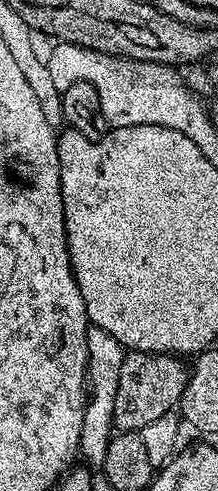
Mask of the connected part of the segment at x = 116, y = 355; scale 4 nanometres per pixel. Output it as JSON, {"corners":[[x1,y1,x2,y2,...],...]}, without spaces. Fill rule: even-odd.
{"corners":[[93,325,88,329,88,365,86,377,88,380,88,394,86,408,84,408,84,425,78,446,81,458,87,459,94,465,100,465,106,456,110,440,116,434,114,425,114,410,116,409,116,385,120,385,120,365,124,365,126,351,112,337,112,333,104,333,104,329]]}

